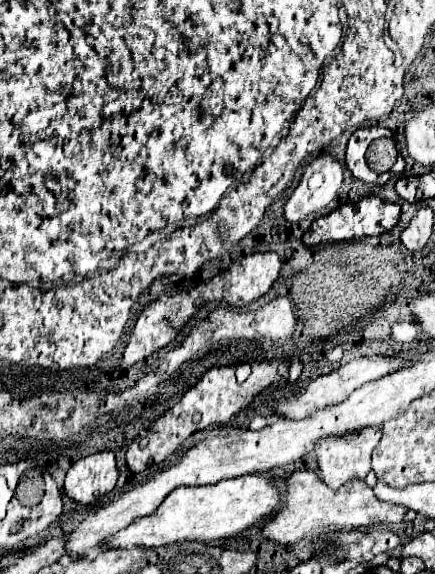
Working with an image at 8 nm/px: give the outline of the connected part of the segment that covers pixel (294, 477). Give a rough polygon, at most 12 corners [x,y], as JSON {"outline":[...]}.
{"outline":[[313,471],[285,479],[261,535],[289,545],[323,527],[367,531],[407,509],[361,479],[329,489]]}

